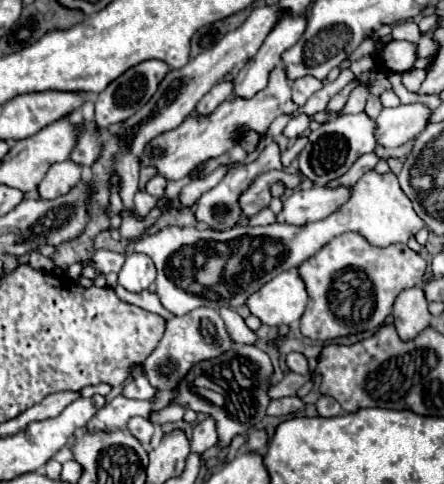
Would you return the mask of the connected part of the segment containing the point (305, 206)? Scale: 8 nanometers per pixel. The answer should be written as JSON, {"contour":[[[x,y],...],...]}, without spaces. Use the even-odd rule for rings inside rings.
{"contour":[[[339,185],[335,189],[331,187],[301,189],[295,195],[283,199],[285,207],[277,215],[277,221],[291,225],[307,225],[325,219],[347,203],[347,199],[351,197],[351,189],[353,187],[347,185]]]}

